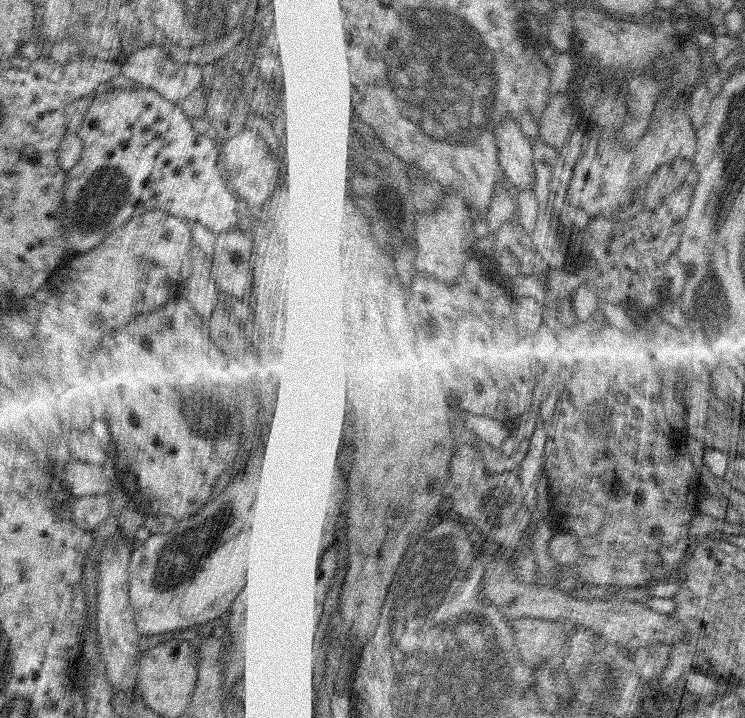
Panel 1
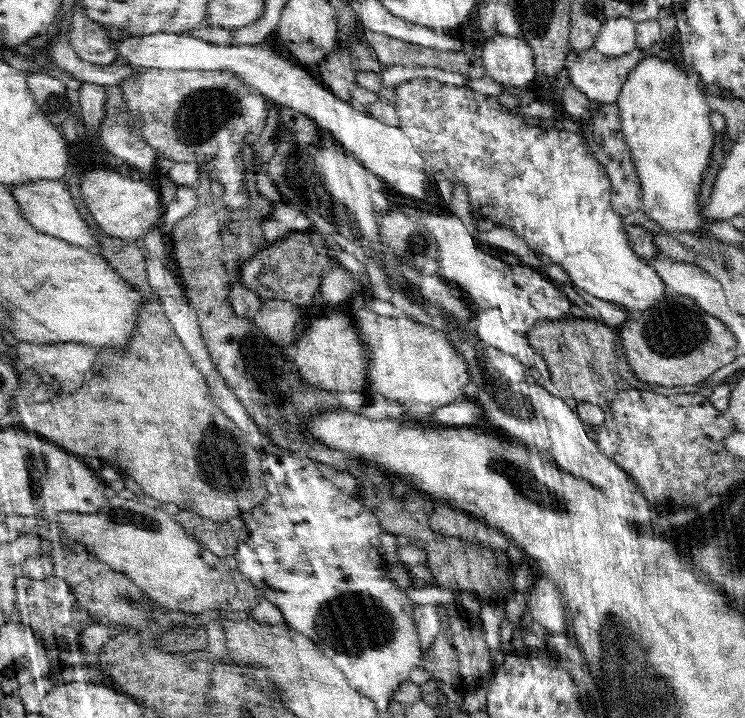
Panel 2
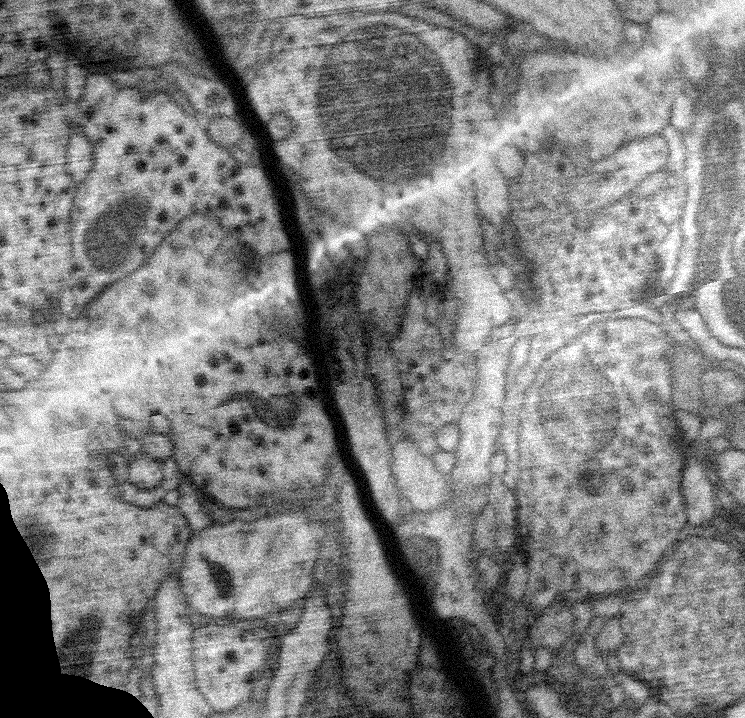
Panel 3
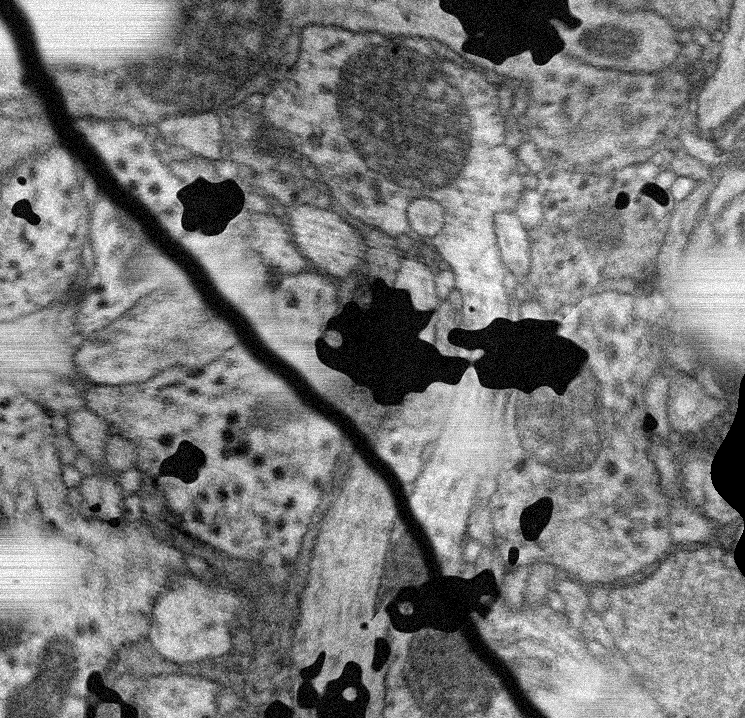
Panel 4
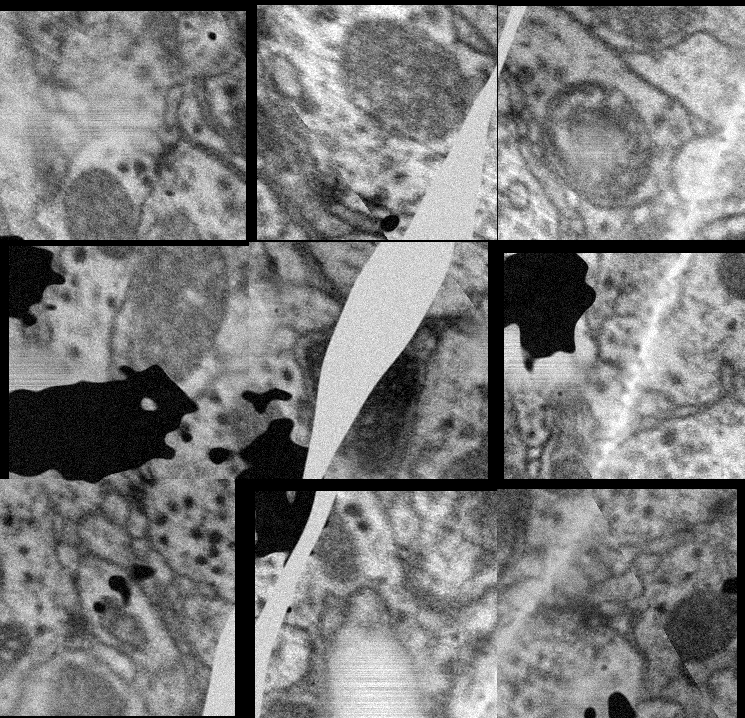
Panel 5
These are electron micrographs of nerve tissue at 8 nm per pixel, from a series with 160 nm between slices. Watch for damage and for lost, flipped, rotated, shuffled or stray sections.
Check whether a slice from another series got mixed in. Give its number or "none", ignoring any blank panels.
2

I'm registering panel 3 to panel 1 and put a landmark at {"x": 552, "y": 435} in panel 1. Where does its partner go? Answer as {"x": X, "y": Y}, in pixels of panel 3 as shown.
{"x": 524, "y": 432}

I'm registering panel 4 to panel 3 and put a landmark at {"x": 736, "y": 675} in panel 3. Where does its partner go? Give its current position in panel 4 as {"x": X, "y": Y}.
{"x": 728, "y": 670}

